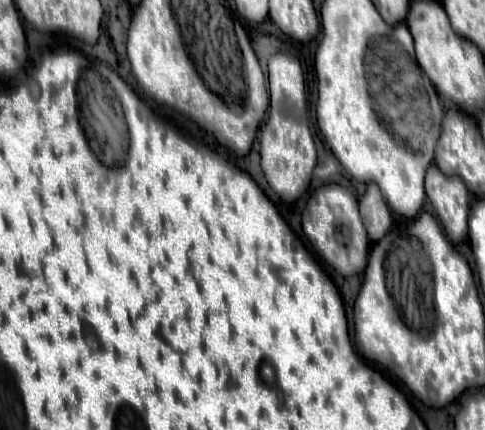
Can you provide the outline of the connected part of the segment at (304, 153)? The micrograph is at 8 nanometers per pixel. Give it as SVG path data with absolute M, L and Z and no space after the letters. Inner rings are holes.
M274 52L268 60L269 113L260 128L261 168L276 194L294 202L308 186L316 168L316 142L308 124L308 100L302 78L302 66L290 52Z

